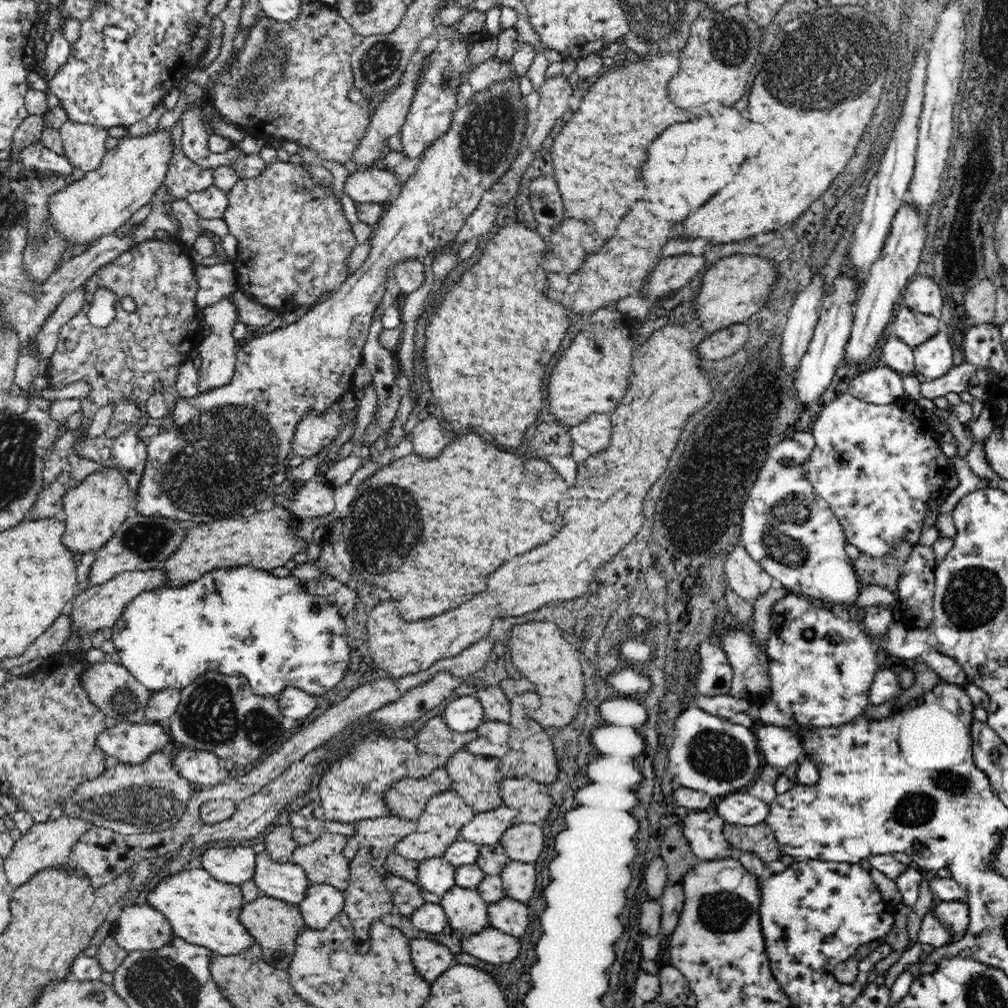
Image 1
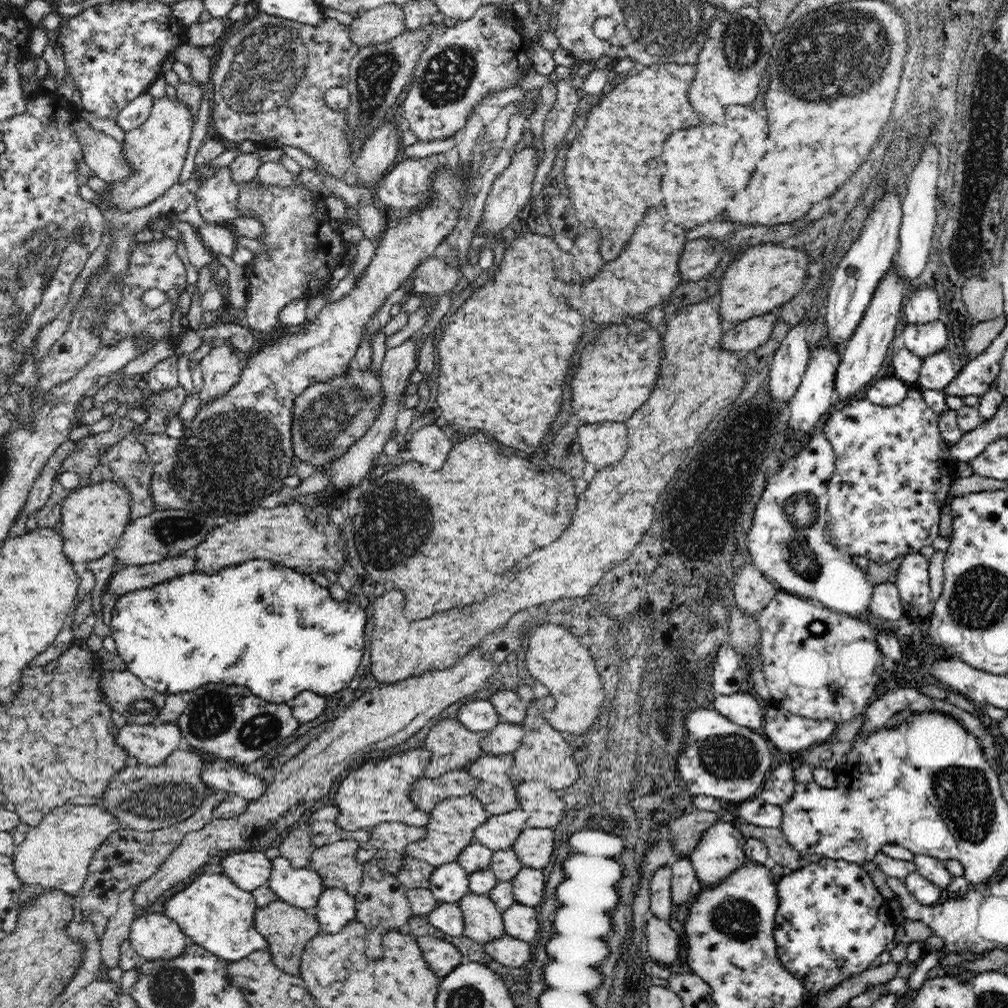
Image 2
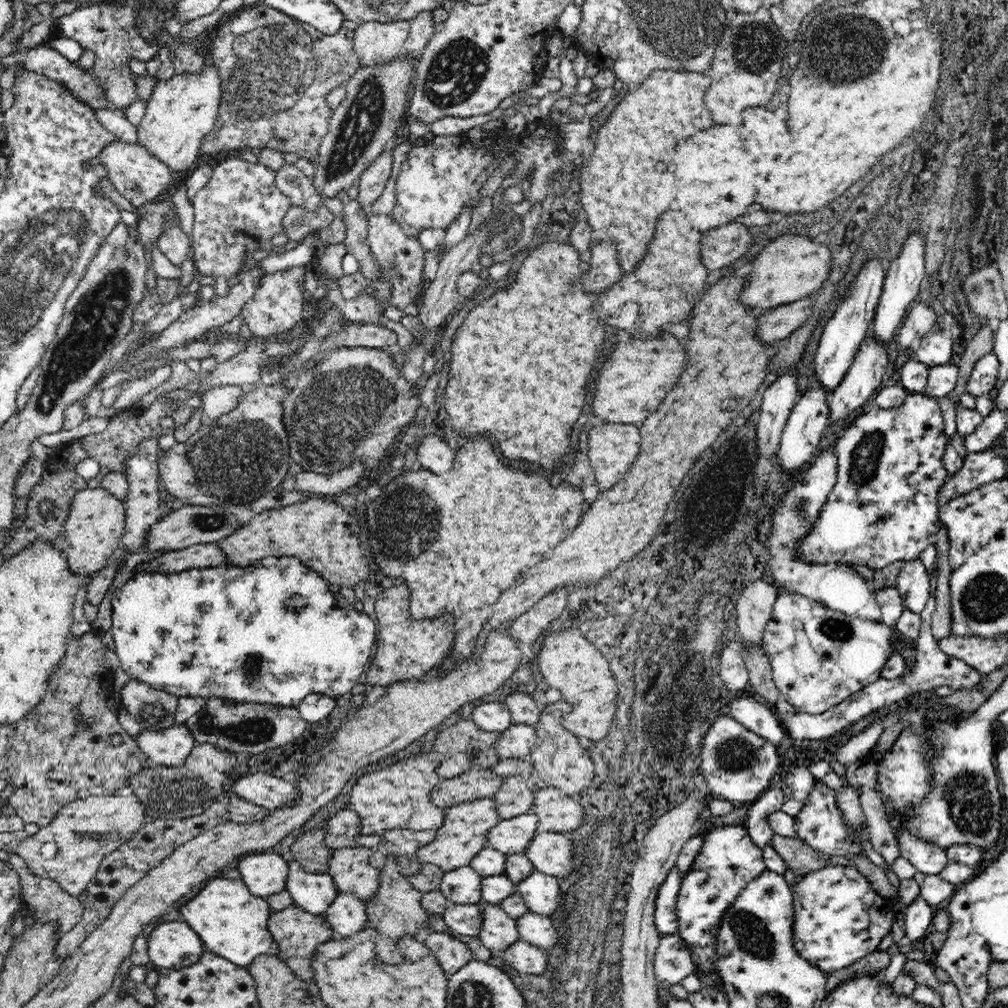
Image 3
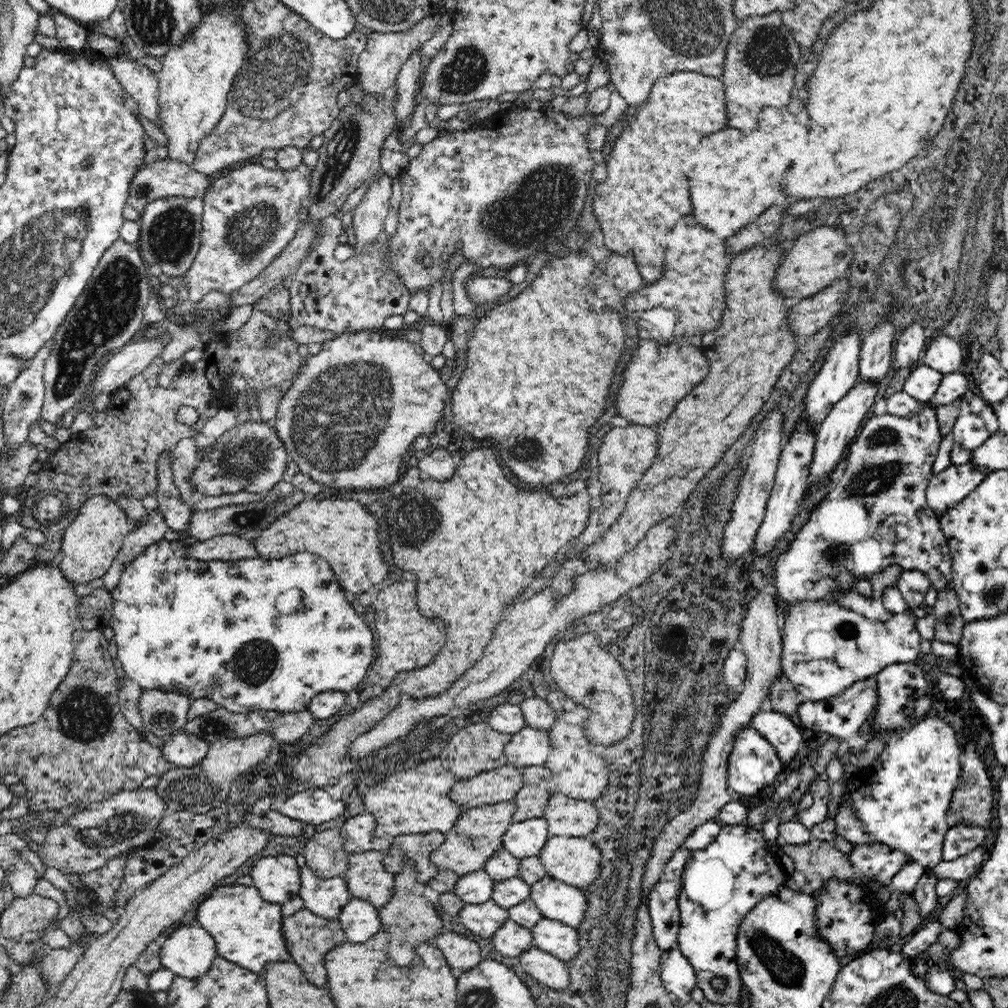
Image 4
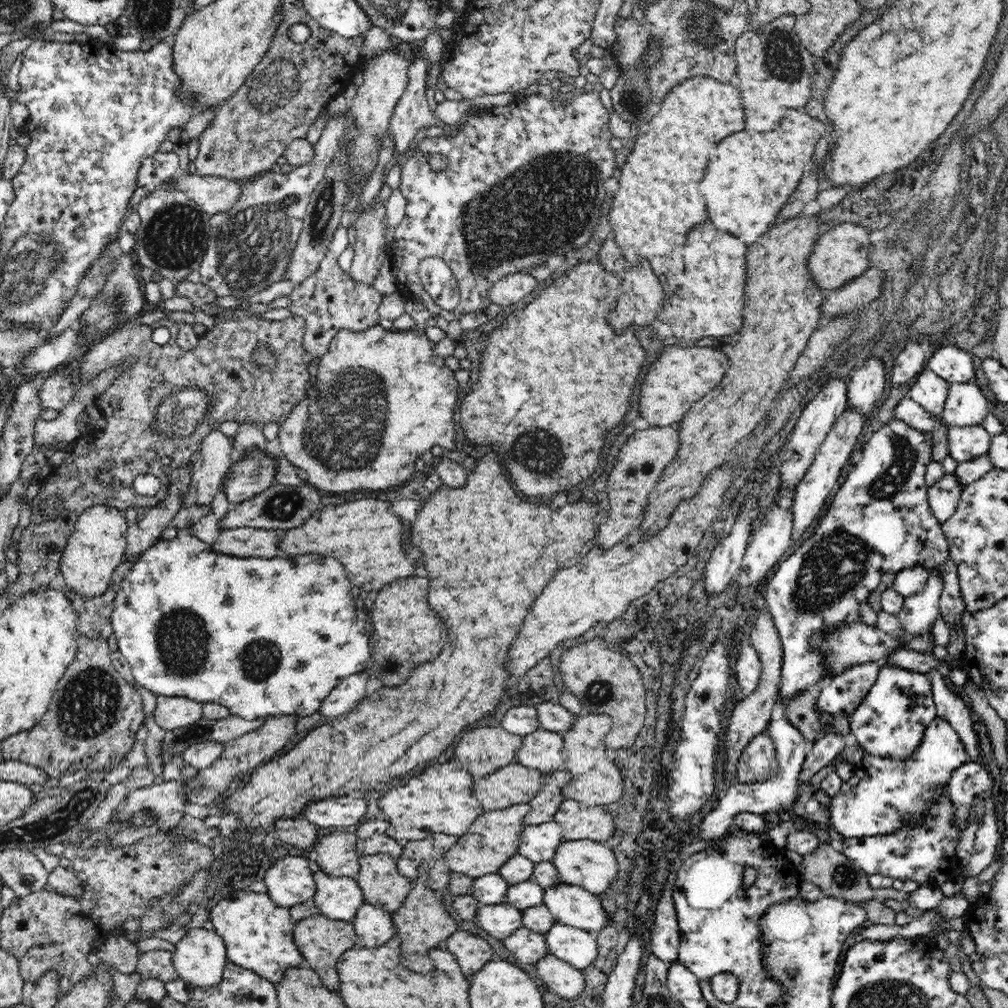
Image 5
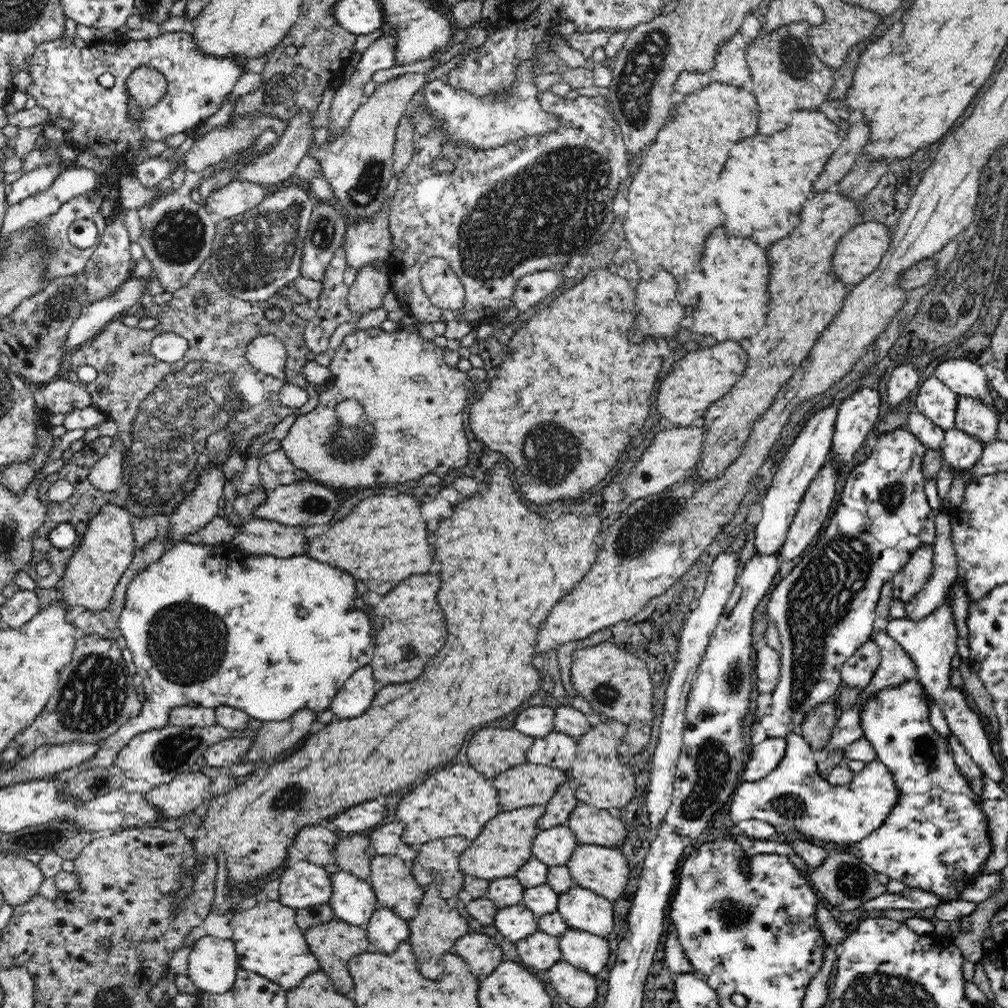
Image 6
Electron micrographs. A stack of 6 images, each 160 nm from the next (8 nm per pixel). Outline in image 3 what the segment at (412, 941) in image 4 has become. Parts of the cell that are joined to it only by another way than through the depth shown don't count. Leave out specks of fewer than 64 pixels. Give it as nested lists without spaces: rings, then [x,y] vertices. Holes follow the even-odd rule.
[[[388,868],[380,869],[380,888],[378,892],[366,902],[366,913],[368,913],[367,926],[370,930],[377,930],[380,938],[376,942],[376,960],[386,962],[386,964],[400,964],[404,962],[404,957],[400,953],[398,940],[404,935],[414,937],[420,930],[428,928],[428,911],[420,905],[422,891],[416,890],[410,883],[407,875],[399,872],[392,872]]]

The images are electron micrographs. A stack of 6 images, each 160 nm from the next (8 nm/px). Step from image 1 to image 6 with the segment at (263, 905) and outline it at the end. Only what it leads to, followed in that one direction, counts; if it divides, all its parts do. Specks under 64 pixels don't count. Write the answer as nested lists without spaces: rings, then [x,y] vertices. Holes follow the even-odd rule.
[[[336,918],[324,922],[324,924],[318,924],[318,926],[312,926],[312,928],[306,928],[303,930],[304,940],[308,944],[308,948],[316,959],[320,963],[320,970],[324,971],[328,978],[334,982],[334,986],[338,988],[338,992],[346,994],[354,988],[354,980],[348,972],[348,962],[352,956],[364,954],[371,950],[370,941],[368,941],[368,931],[365,926],[354,926],[353,924],[340,921]]]

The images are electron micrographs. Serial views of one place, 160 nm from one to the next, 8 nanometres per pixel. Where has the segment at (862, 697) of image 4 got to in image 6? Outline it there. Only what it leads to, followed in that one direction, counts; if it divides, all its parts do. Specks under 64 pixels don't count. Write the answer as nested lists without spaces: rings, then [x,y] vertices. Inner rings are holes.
[[[870,639],[858,648],[852,656],[849,656],[842,665],[840,672],[842,683],[840,686],[858,688],[861,692],[876,672],[880,661],[880,647],[876,645],[876,641]]]

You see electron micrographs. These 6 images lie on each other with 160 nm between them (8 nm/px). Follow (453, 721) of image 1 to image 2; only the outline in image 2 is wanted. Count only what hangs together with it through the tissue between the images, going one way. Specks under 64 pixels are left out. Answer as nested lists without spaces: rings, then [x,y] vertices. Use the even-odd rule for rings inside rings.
[[[478,699],[461,706],[457,720],[471,732],[490,732],[501,722],[493,704]]]

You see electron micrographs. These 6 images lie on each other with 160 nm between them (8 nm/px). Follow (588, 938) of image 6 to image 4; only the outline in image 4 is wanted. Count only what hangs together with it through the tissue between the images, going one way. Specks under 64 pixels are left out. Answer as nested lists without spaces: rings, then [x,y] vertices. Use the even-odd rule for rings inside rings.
[[[543,916],[530,931],[534,937],[534,947],[549,952],[564,962],[576,958],[580,952],[578,931],[559,920],[550,920]]]

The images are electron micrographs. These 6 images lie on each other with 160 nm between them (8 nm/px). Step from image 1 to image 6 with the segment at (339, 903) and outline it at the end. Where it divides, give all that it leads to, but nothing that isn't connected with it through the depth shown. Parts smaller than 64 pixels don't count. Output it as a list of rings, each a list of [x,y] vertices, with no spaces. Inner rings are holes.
[[[378,906],[372,913],[366,931],[371,950],[376,953],[392,954],[402,942],[410,938],[408,921],[382,906]]]

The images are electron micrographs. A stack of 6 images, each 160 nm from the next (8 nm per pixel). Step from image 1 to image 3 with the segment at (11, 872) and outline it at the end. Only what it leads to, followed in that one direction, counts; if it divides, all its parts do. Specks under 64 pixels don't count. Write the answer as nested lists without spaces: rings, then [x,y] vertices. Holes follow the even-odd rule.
[[[134,793],[128,796],[89,796],[70,801],[56,812],[52,822],[40,827],[37,834],[22,841],[12,852],[23,858],[36,875],[56,881],[66,892],[77,897],[92,882],[102,860],[129,842],[146,824],[144,812],[144,805]],[[48,842],[56,844],[53,858],[42,856],[42,848]]]

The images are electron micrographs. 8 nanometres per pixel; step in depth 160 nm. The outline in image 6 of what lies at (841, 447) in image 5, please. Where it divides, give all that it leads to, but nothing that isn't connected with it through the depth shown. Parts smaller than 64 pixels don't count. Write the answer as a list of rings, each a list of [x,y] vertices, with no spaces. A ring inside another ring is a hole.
[[[829,459],[826,464],[822,466],[820,472],[818,472],[818,476],[810,482],[806,494],[802,496],[802,502],[800,502],[800,506],[798,506],[798,512],[796,512],[796,516],[794,516],[793,524],[790,526],[788,534],[786,534],[784,546],[780,548],[778,556],[780,556],[782,560],[794,560],[794,558],[798,558],[798,556],[801,557],[802,552],[808,549],[808,546],[813,544],[823,532],[830,518],[830,508],[833,508],[832,500],[834,500],[834,494],[836,494],[836,477],[839,469],[840,466],[835,466],[833,460]]]

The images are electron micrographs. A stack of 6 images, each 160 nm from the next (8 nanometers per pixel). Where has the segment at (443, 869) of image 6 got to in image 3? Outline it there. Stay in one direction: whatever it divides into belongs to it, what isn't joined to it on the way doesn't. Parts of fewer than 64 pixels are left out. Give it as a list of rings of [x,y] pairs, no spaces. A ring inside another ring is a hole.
[[[390,829],[381,833],[382,840],[378,847],[372,848],[373,856],[370,858],[370,864],[377,869],[384,868],[384,862],[388,860],[388,855],[396,855],[397,868],[403,875],[416,874],[420,870],[421,861],[417,858],[417,851],[426,844],[430,844],[436,838],[435,830],[414,831],[410,829]]]

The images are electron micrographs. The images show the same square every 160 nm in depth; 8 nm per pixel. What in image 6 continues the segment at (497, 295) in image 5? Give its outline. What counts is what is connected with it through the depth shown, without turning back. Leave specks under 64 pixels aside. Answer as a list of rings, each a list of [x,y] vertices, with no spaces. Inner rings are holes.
[[[555,268],[522,276],[513,293],[512,304],[521,311],[531,311],[532,306],[540,304],[546,296],[556,292],[566,279]]]

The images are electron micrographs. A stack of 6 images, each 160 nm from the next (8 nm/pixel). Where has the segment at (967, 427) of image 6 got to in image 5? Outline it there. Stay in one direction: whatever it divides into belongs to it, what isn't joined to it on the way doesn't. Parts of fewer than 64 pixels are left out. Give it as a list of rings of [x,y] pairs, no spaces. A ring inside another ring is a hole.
[[[974,382],[949,386],[942,417],[950,427],[981,426],[988,414],[989,396]]]

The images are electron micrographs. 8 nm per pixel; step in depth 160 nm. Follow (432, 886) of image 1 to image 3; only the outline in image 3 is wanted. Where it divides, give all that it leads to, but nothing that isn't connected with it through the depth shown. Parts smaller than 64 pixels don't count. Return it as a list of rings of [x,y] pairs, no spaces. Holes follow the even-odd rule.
[[[470,866],[445,872],[439,890],[451,904],[478,904],[482,877]]]

